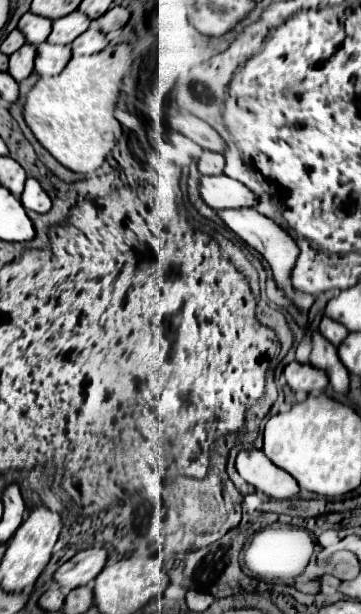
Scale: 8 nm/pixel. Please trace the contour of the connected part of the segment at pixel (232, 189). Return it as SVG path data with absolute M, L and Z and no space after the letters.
M202 176L200 194L214 210L256 208L258 204L258 196L250 188L228 176Z

